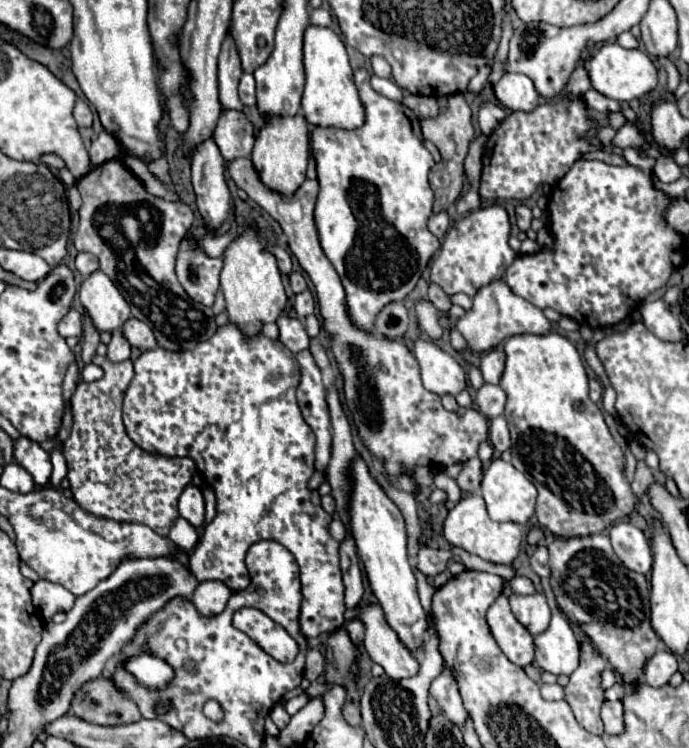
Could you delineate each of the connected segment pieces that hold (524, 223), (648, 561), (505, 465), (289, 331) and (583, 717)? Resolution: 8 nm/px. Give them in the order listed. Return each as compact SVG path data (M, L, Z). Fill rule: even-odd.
M519 204L519 206L515 208L515 214L517 214L517 226L519 226L519 230L527 232L527 230L531 228L531 220L533 220L533 216L531 216L531 210L529 210L527 206Z
M617 522L609 528L609 536L611 536L611 544L617 558L629 570L639 574L651 572L651 564L653 564L651 546L645 534L637 526L629 522Z
M501 458L491 460L491 464L485 468L483 480L481 480L481 494L487 504L489 518L493 522L525 524L535 512L535 500L537 500L535 486L511 462L505 462Z
M279 316L277 318L277 326L279 326L279 340L293 352L301 352L305 348L309 348L309 336L305 332L305 326L301 324L301 320L297 320L295 316Z
M585 640L581 642L581 664L565 686L565 702L571 706L577 722L589 732L603 732L599 708L603 704L601 674L605 666L607 660L589 640Z

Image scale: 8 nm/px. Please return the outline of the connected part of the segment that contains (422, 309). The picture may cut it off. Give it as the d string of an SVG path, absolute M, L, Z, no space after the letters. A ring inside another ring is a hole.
M419 300L417 302L417 318L419 318L419 324L421 328L427 332L427 336L431 340L439 340L443 336L443 330L437 322L437 314L435 314L435 306L429 302L429 300Z

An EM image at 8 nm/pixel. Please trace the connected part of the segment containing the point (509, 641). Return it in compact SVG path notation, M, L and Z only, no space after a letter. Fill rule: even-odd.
M499 596L489 606L487 622L497 644L513 664L527 666L533 662L533 636L513 616L507 596Z

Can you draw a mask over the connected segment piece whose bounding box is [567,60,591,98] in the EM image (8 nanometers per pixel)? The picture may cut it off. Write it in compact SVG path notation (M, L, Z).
M583 60L579 64L579 68L575 70L575 74L571 76L571 82L567 84L567 92L571 98L577 98L581 96L583 92L587 92L591 88L591 82L589 82L589 76L587 76L587 70L583 68Z

